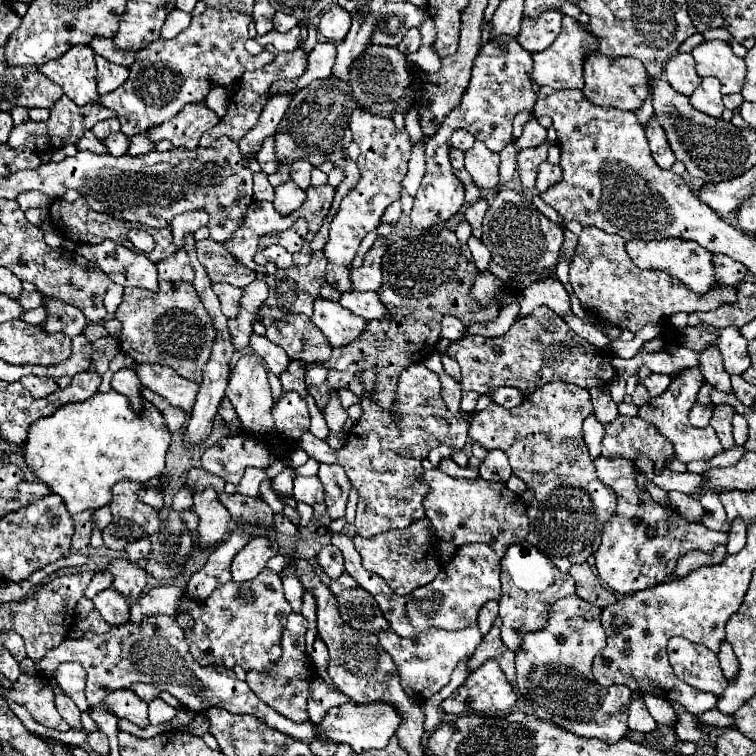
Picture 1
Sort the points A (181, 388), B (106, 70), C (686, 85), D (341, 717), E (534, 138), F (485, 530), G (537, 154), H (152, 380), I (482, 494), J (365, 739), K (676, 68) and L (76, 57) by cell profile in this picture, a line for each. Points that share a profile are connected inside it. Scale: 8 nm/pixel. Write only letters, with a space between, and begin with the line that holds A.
A H
B
C K
D J
E
F I
G
L

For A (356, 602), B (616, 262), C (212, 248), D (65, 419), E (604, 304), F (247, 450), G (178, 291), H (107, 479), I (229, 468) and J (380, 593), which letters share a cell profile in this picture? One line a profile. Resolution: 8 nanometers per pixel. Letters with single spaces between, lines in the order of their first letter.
A
B E
C
D H
F I
G
J

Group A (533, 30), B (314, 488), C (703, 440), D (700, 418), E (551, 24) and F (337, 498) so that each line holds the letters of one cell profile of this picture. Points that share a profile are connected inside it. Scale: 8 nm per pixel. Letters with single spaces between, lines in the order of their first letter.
A E
B
C
D
F

